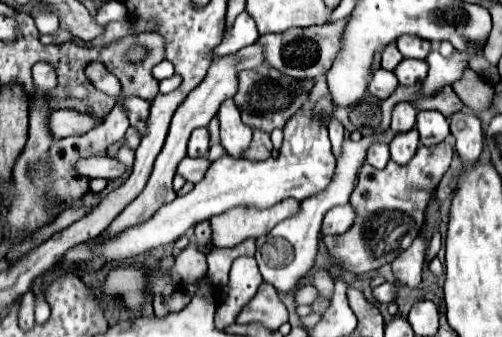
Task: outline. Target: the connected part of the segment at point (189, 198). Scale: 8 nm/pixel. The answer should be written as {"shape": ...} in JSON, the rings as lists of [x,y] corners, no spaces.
{"shape":[[[327,97],[319,99],[315,109],[311,111],[297,111],[285,125],[285,139],[279,149],[277,159],[265,159],[265,161],[247,161],[247,159],[235,159],[231,155],[223,155],[221,159],[213,161],[207,169],[205,177],[195,183],[193,191],[177,197],[173,203],[163,205],[155,217],[145,221],[143,225],[135,225],[131,229],[125,229],[119,233],[119,237],[107,239],[99,245],[91,245],[91,241],[83,245],[75,245],[67,251],[67,255],[61,259],[61,263],[71,261],[89,261],[95,255],[105,255],[109,261],[125,261],[131,257],[137,257],[145,251],[151,251],[155,247],[167,245],[177,241],[187,229],[195,227],[199,221],[207,221],[213,215],[221,215],[227,209],[239,207],[239,205],[253,205],[259,209],[271,207],[283,199],[297,199],[303,201],[307,197],[315,197],[323,193],[333,175],[335,175],[335,157],[331,151],[331,143],[327,137],[327,127],[317,119],[319,113],[329,113],[331,101]]]}

